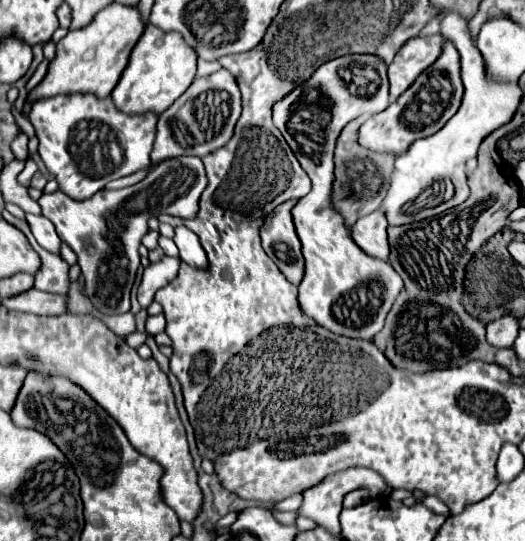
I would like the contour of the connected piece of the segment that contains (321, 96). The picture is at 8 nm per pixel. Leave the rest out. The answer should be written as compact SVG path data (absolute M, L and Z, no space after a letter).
M346 55L328 61L300 87L276 103L276 127L292 147L300 165L312 179L312 191L294 209L294 225L302 241L306 275L298 301L302 311L332 333L372 341L404 287L402 277L388 261L360 251L340 211L332 207L336 135L362 113L380 113L390 105L386 67L372 55Z

